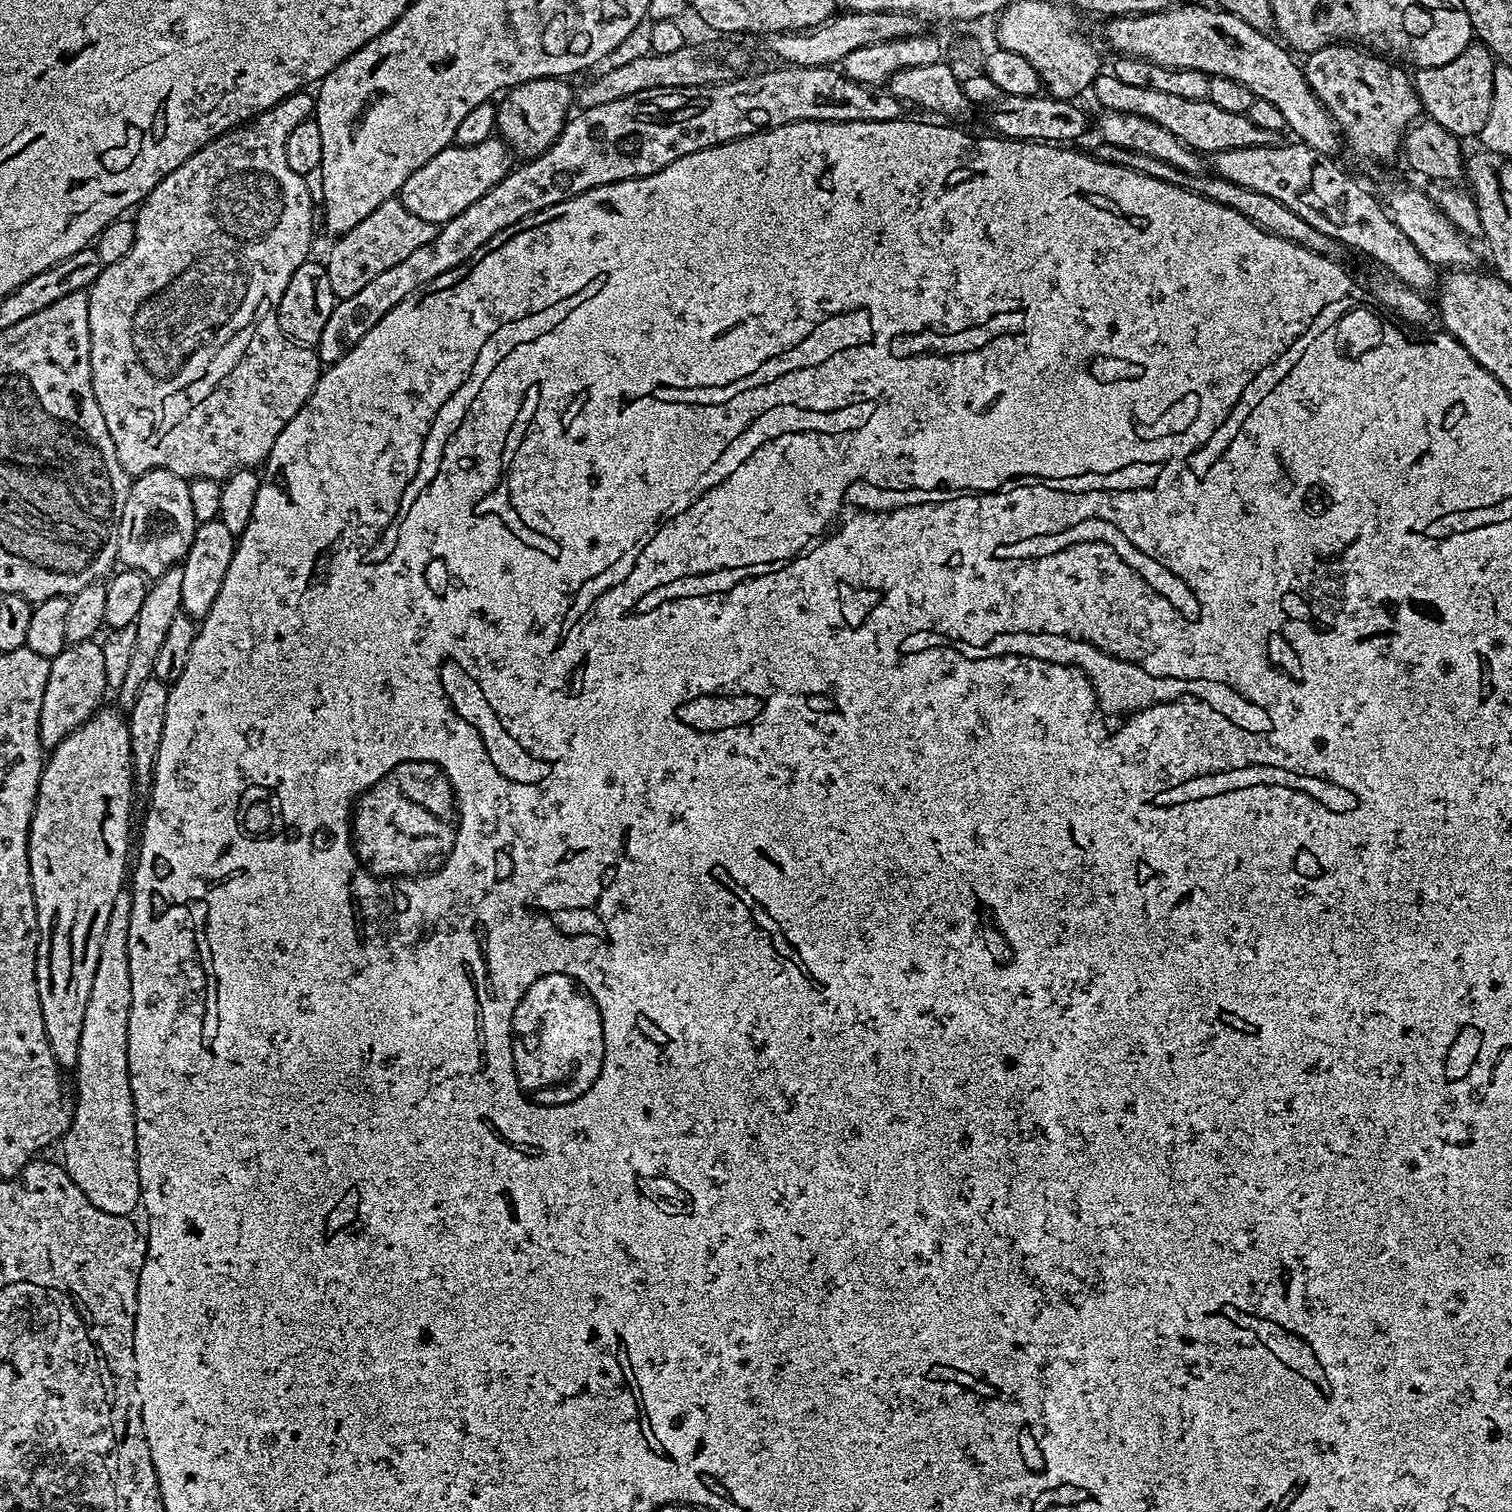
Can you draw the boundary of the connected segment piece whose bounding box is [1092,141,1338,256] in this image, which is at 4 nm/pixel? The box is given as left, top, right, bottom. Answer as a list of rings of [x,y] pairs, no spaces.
[[[1099,141],[1096,144],[1095,148],[1092,149],[1092,155],[1096,160],[1104,161],[1107,164],[1122,165],[1123,168],[1132,169],[1144,176],[1176,184],[1180,188],[1186,189],[1187,192],[1198,194],[1210,202],[1218,202],[1218,206],[1230,206],[1230,210],[1238,210],[1238,214],[1242,214],[1242,218],[1250,218],[1250,222],[1254,226],[1258,226],[1278,238],[1286,238],[1306,250],[1320,252],[1323,256],[1332,256],[1335,253],[1334,250],[1337,251],[1338,245],[1335,240],[1331,240],[1329,236],[1324,236],[1318,230],[1314,230],[1314,226],[1310,226],[1310,222],[1298,218],[1298,214],[1294,214],[1294,210],[1286,210],[1286,206],[1282,206],[1282,202],[1274,202],[1274,198],[1269,198],[1266,194],[1258,194],[1258,190],[1246,190],[1242,186],[1238,186],[1229,180],[1223,180],[1215,174],[1204,176],[1205,174],[1183,172],[1169,163],[1162,162],[1161,159],[1153,158],[1148,154],[1140,154],[1138,151],[1125,150],[1120,146],[1114,146],[1112,143]]]

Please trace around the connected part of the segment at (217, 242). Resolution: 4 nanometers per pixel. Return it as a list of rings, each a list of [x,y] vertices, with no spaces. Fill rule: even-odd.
[[[308,90],[295,92],[290,94],[281,104],[275,104],[270,110],[258,114],[247,124],[233,128],[231,132],[224,132],[218,139],[211,140],[202,150],[198,150],[193,156],[186,158],[186,162],[182,162],[182,166],[178,166],[178,170],[166,174],[166,178],[162,178],[162,182],[158,182],[158,186],[154,186],[152,193],[135,209],[136,237],[134,238],[134,246],[130,246],[130,254],[126,254],[126,258],[118,258],[118,262],[105,264],[104,269],[100,271],[100,277],[94,281],[91,288],[87,289],[88,321],[90,322],[90,370],[92,371],[94,398],[98,398],[98,406],[102,406],[102,418],[106,418],[106,430],[110,430],[110,438],[114,442],[118,462],[122,462],[122,470],[126,470],[129,477],[143,476],[145,472],[161,468],[185,478],[214,478],[223,481],[225,476],[231,476],[239,468],[255,469],[267,460],[278,434],[282,434],[286,422],[290,422],[290,418],[294,418],[294,414],[298,414],[298,410],[302,410],[302,406],[310,398],[314,386],[319,382],[322,371],[319,355],[311,347],[298,344],[295,340],[289,338],[280,328],[278,314],[276,313],[282,302],[282,294],[286,294],[286,286],[290,286],[290,278],[294,274],[294,270],[298,270],[298,266],[302,266],[305,260],[309,259],[311,252],[308,251],[312,248],[312,192],[308,189],[309,181],[305,177],[294,174],[294,170],[290,170],[290,166],[286,166],[286,138],[290,134],[290,130],[294,130],[294,126],[298,126],[298,122],[309,119],[313,112],[313,93]]]

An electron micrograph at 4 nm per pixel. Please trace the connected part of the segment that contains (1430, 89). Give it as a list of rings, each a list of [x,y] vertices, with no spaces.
[[[1479,42],[1468,45],[1458,58],[1446,62],[1446,66],[1430,66],[1415,73],[1416,92],[1420,95],[1421,109],[1427,119],[1438,122],[1450,134],[1461,138],[1479,137],[1486,118],[1494,106],[1494,70],[1498,61],[1492,51]]]

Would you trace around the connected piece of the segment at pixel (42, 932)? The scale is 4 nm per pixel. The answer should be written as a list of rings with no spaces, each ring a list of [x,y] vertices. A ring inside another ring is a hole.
[[[101,707],[100,711],[91,720],[88,720],[82,726],[78,726],[58,747],[51,749],[40,775],[36,809],[32,815],[30,834],[28,835],[30,874],[32,875],[32,889],[34,890],[34,902],[36,903],[38,934],[40,935],[38,950],[36,951],[38,1002],[42,1006],[42,1022],[46,1026],[50,1050],[57,1062],[60,1063],[61,1069],[64,1070],[75,1069],[78,1062],[78,1046],[82,1042],[82,1018],[86,1018],[86,1002],[90,1002],[90,986],[94,986],[94,970],[98,970],[98,950],[102,950],[102,938],[106,934],[106,922],[110,922],[110,910],[114,910],[114,898],[118,898],[118,894],[125,891],[126,877],[130,872],[128,835],[132,832],[132,796],[134,797],[130,730],[128,729],[125,713],[115,707],[113,707],[114,709],[108,707]]]

